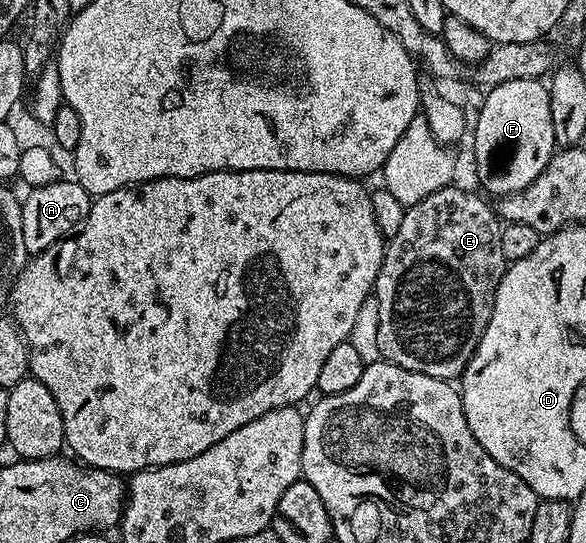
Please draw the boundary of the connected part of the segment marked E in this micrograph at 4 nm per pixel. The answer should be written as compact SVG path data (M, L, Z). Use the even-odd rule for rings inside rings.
M451 184L440 191L432 192L426 199L420 200L415 206L411 206L405 211L397 233L388 239L386 254L382 257L380 272L376 276L372 291L374 298L379 301L380 320L377 343L380 346L381 357L385 361L396 364L405 370L420 372L424 376L447 380L457 379L462 371L466 369L468 360L474 355L474 348L477 346L480 336L492 316L496 288L500 284L500 280L504 276L508 265L504 251L500 248L500 232L502 231L503 223L500 221L495 207L491 203L489 206L485 202L487 199L485 197L482 198L477 198L476 195L469 194L466 190L461 190L458 184Z

